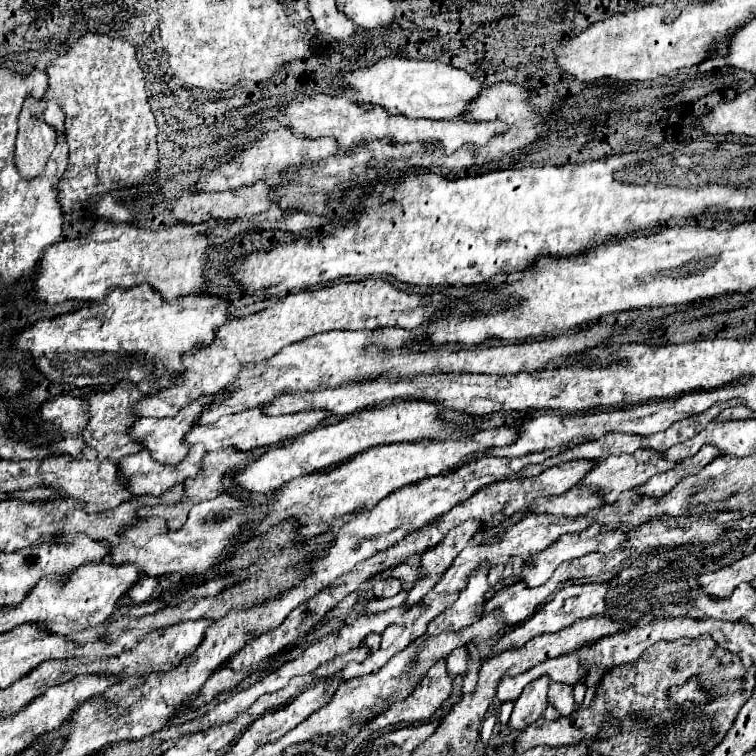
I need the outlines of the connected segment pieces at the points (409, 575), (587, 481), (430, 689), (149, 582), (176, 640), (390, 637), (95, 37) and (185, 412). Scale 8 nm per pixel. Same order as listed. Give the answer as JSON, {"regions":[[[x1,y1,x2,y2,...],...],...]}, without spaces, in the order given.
{"regions":[[[399,565,387,571,387,575,393,575,397,579,401,579,403,583,415,583,421,577,421,565,417,567,409,567,409,565]],[[641,449,633,455,617,455,599,461,579,485,597,485,607,505,615,503,619,493,647,483,653,475,669,471,677,461,665,461,661,451]],[[439,659,425,679,419,683,419,687,405,697,395,707,387,709,385,713,377,715,373,721,367,723,367,731,375,733,381,729,387,729,391,725,403,725,403,723,423,723,427,721,453,691,453,677,447,673,445,659]],[[141,573,141,579,137,579,137,583,129,589,129,597,137,603,143,603,143,601,149,601,153,597,155,589,157,589,157,579]],[[185,621,171,627,153,629,141,641,133,643,131,649,125,649,121,655,111,657,111,669,107,669,107,673,121,673,121,677,127,677,131,673,141,675,145,671,171,671,197,649,197,645,203,641,203,631,207,627,209,621]],[[389,625,385,631,383,631,383,641,381,641,381,649,386,649,391,646,394,641,400,636,403,630,403,626]],[[85,31,85,35,81,35,67,53,57,57,57,63,49,63,47,75,49,81,45,97,59,101,67,115,65,139,69,143,69,165,59,179,61,209,69,211,75,205,83,205,85,201,103,193,151,183,159,161,159,123,149,105,147,81,137,59,137,49,125,39,97,31]],[[207,397,195,399,185,405,175,417,167,419,137,419,133,423,133,441,141,443,153,459,161,465,177,465,191,449,183,435,191,429,191,423,209,405]]]}

